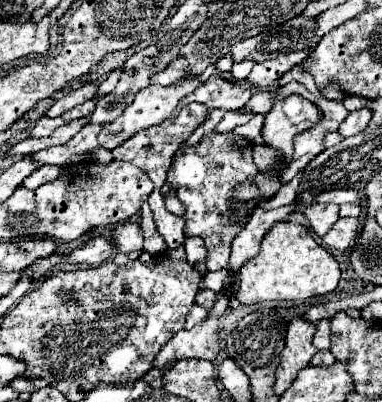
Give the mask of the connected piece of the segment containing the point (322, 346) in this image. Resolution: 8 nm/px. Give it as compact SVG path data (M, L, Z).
M325 318L317 324L317 332L313 336L313 344L315 344L317 350L327 350L329 348L329 344L331 344L329 342L329 326L331 326L329 318Z

